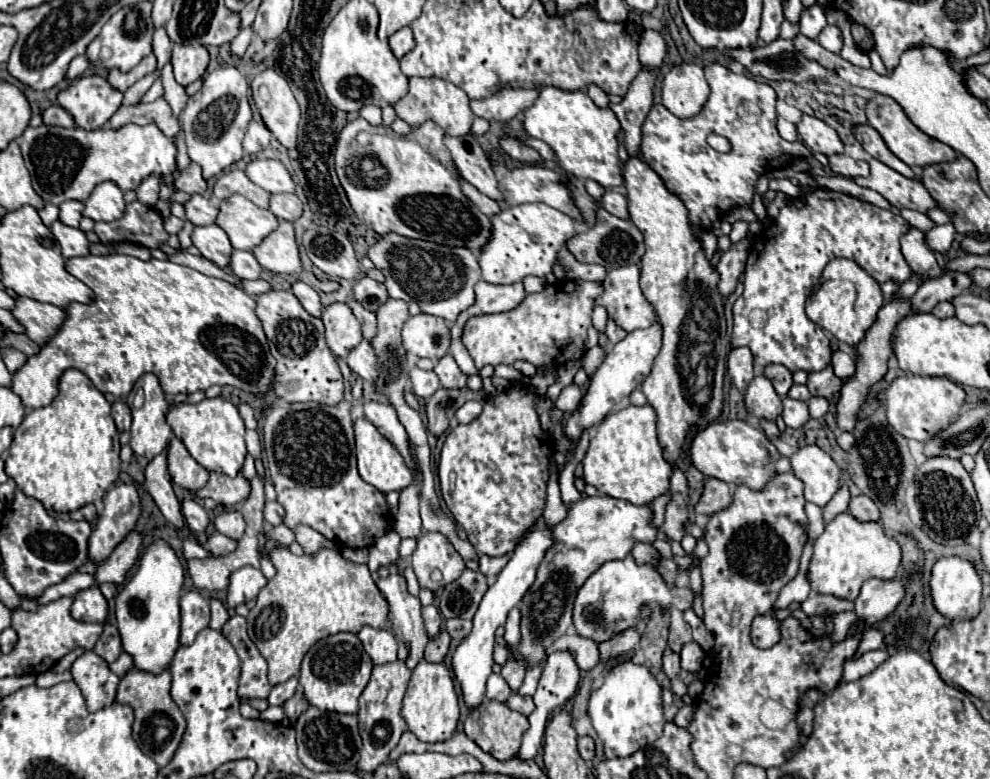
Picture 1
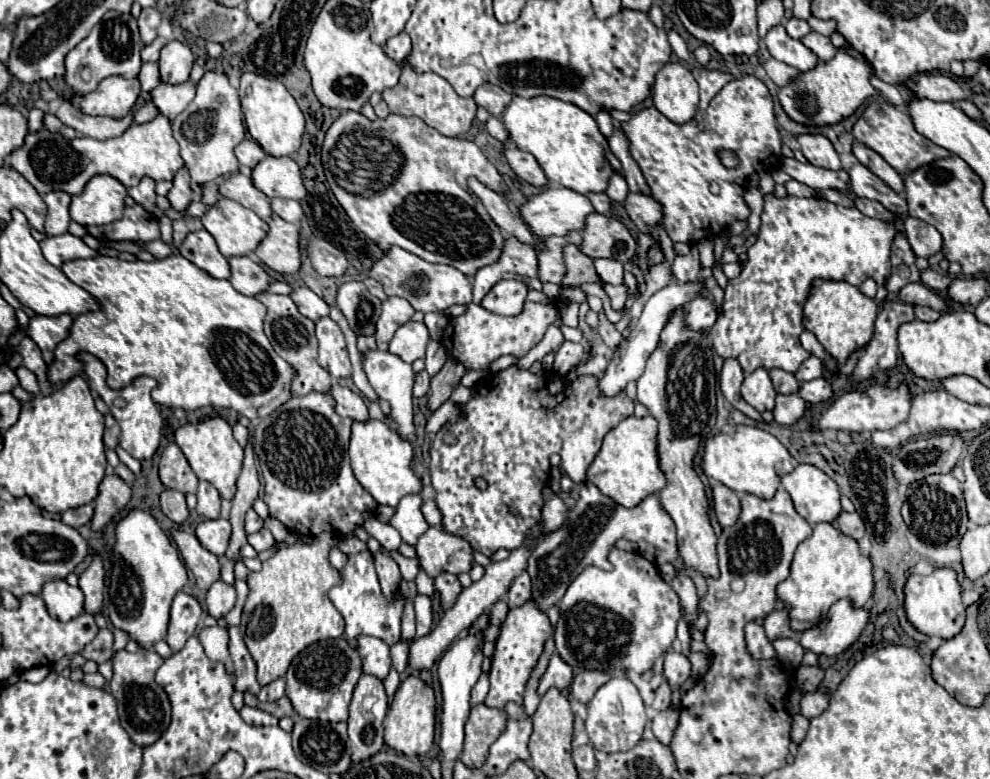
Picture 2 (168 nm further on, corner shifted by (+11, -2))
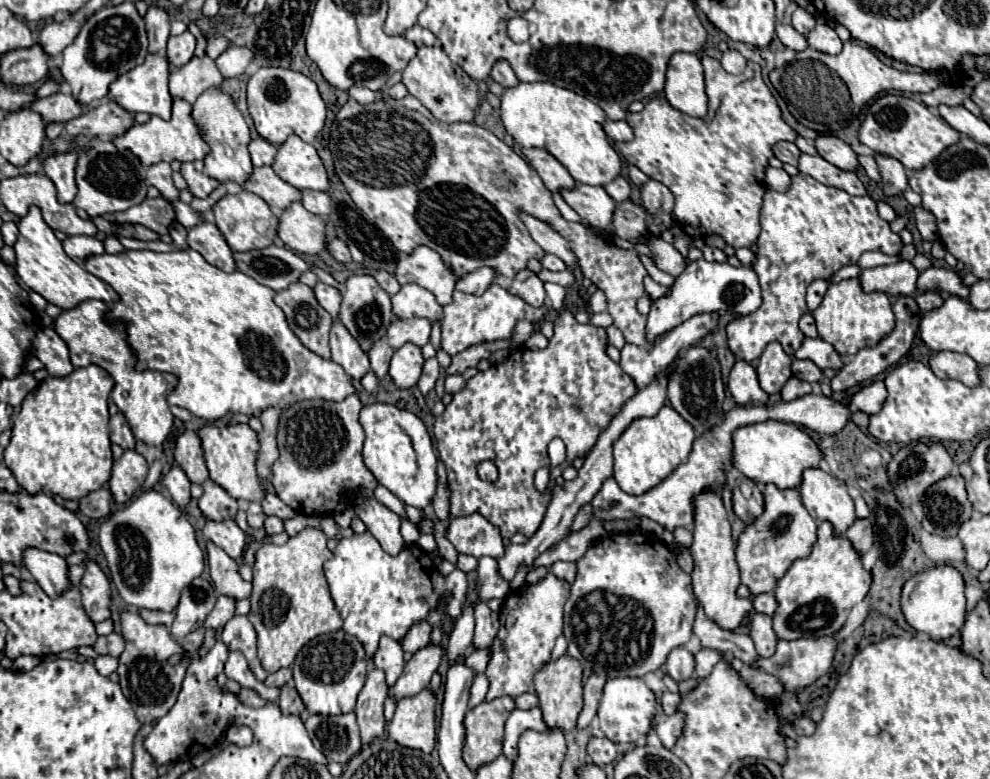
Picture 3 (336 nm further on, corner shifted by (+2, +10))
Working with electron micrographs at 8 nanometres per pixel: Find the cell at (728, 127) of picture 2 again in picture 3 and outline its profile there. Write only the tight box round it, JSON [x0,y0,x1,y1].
[614,55,798,249]

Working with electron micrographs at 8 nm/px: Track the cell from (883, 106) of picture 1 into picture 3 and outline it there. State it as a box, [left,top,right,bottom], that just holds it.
[858,95,960,169]

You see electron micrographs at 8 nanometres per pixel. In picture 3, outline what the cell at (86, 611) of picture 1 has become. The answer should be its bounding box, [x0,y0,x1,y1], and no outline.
[24,549,72,599]

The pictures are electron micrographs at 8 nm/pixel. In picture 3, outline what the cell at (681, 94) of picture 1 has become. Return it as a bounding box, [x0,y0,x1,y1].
[664,53,708,117]

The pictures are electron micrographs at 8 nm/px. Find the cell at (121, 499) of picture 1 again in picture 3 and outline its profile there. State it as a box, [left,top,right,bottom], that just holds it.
[108,451,148,505]

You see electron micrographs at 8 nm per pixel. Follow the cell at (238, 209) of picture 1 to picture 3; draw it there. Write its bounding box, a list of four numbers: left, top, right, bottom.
[214,191,278,251]

